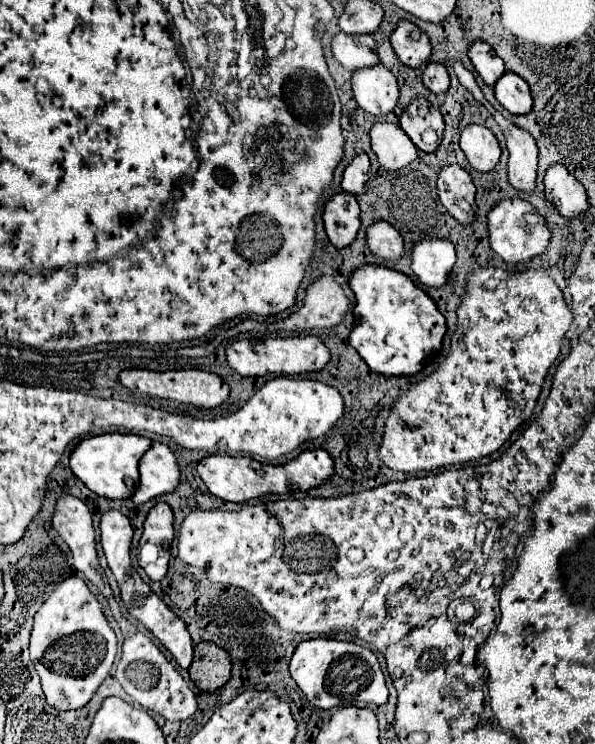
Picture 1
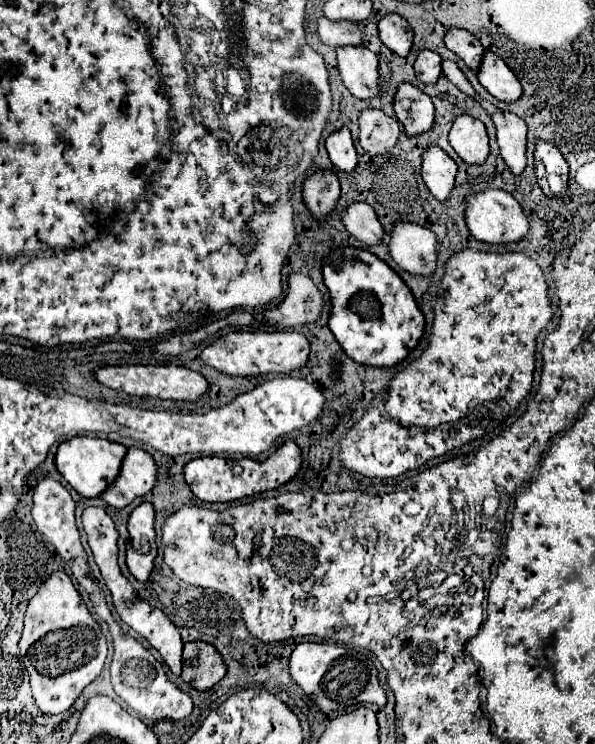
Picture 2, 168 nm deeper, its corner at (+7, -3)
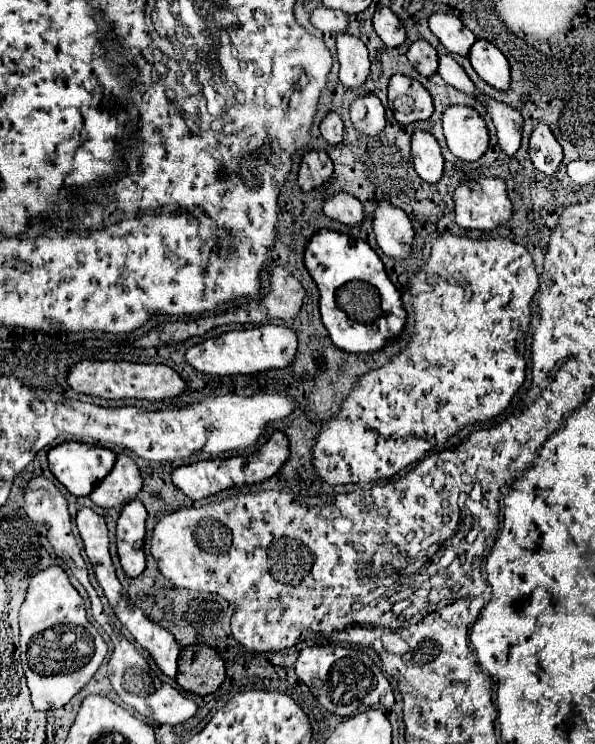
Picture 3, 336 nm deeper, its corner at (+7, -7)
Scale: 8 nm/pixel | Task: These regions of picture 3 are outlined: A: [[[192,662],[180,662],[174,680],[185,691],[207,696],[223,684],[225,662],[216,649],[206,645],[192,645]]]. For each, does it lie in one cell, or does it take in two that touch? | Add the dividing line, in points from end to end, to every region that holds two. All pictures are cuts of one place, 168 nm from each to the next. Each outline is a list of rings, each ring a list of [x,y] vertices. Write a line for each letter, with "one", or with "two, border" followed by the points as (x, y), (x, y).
A: one

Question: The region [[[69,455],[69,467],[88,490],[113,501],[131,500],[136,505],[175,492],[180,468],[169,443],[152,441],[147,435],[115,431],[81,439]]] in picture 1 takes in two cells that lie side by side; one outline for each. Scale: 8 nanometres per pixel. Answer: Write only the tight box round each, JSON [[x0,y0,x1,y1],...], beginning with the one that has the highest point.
[[69,431,152,501],[130,441,180,505]]

